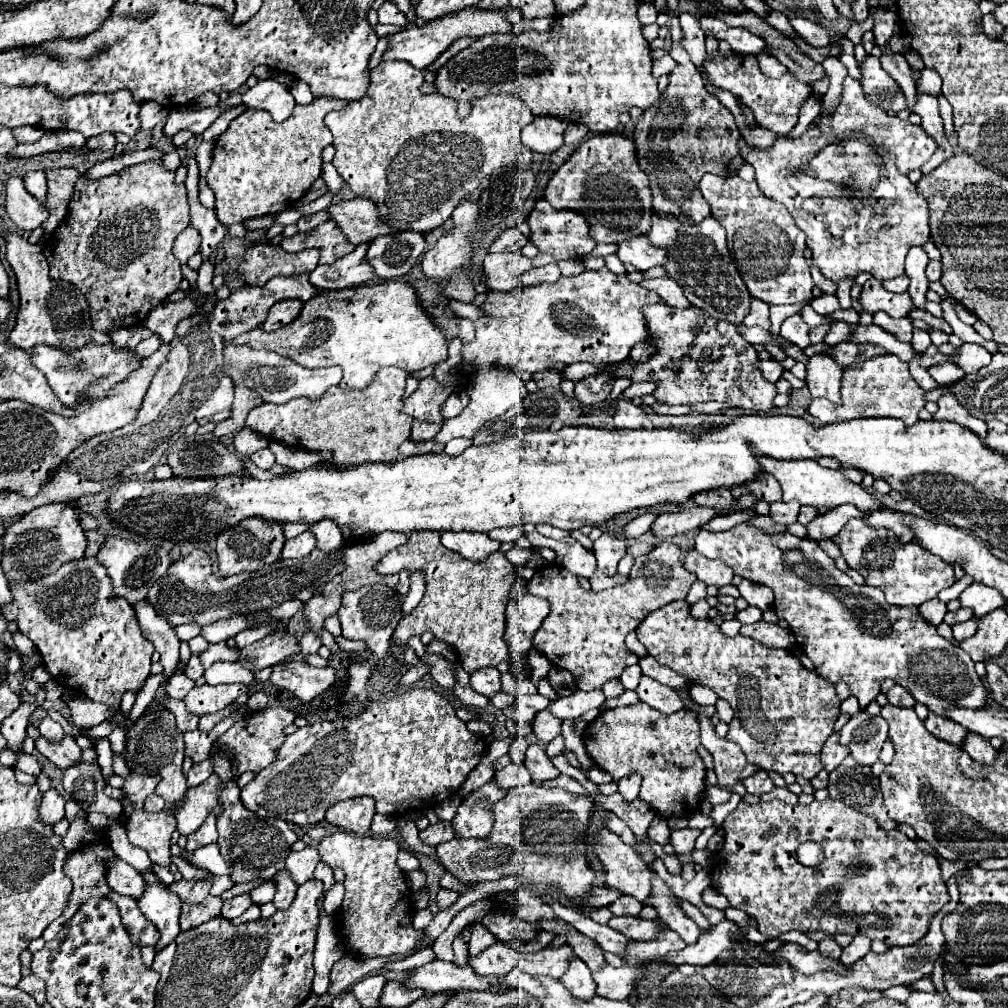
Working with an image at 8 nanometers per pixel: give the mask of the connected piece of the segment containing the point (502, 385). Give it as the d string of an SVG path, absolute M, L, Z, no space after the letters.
M482 367L480 371L476 371L476 375L472 375L470 381L476 381L476 385L470 383L470 385L466 387L466 393L468 393L468 397L470 397L468 407L466 407L458 417L446 419L446 421L442 423L442 429L440 429L438 435L434 437L436 443L446 445L446 443L448 443L450 439L454 439L454 437L468 437L468 439L472 439L474 431L476 431L482 423L486 423L486 421L490 421L490 419L494 419L494 417L506 413L506 411L508 411L510 407L514 407L514 405L522 405L522 399L524 399L524 395L526 395L526 387L524 387L522 379L520 379L514 371L504 371L502 367Z

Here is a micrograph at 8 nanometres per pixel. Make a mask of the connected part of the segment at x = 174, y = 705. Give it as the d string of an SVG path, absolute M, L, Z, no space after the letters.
M166 699L164 703L168 703L168 709L176 715L176 727L178 727L178 731L186 733L186 731L196 731L198 729L198 715L188 713L188 709L184 707L182 701Z

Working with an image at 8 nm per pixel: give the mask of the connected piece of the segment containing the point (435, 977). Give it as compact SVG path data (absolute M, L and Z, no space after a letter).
M432 961L428 965L410 969L402 983L406 987L426 991L426 995L438 991L450 991L450 989L484 991L492 985L488 979L480 979L480 975L472 971L472 967L456 967L454 963L448 961Z

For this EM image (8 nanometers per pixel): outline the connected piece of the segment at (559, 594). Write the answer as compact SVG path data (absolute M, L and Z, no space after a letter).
M660 543L648 555L636 557L628 583L612 591L584 591L578 577L560 565L538 567L528 581L528 593L550 603L550 615L542 621L532 637L534 649L544 653L554 667L568 669L580 691L592 691L606 681L618 679L624 667L636 663L636 655L626 649L624 639L628 631L636 629L644 615L664 607L666 603L684 599L688 585L696 577L684 569L684 551L674 543Z

